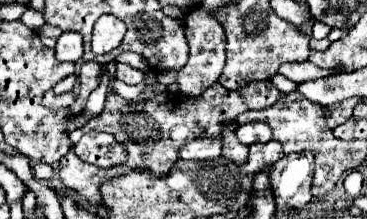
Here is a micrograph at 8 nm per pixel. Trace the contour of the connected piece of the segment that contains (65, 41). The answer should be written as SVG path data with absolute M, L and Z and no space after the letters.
M64 32L56 44L56 58L60 62L78 62L82 58L82 34Z

